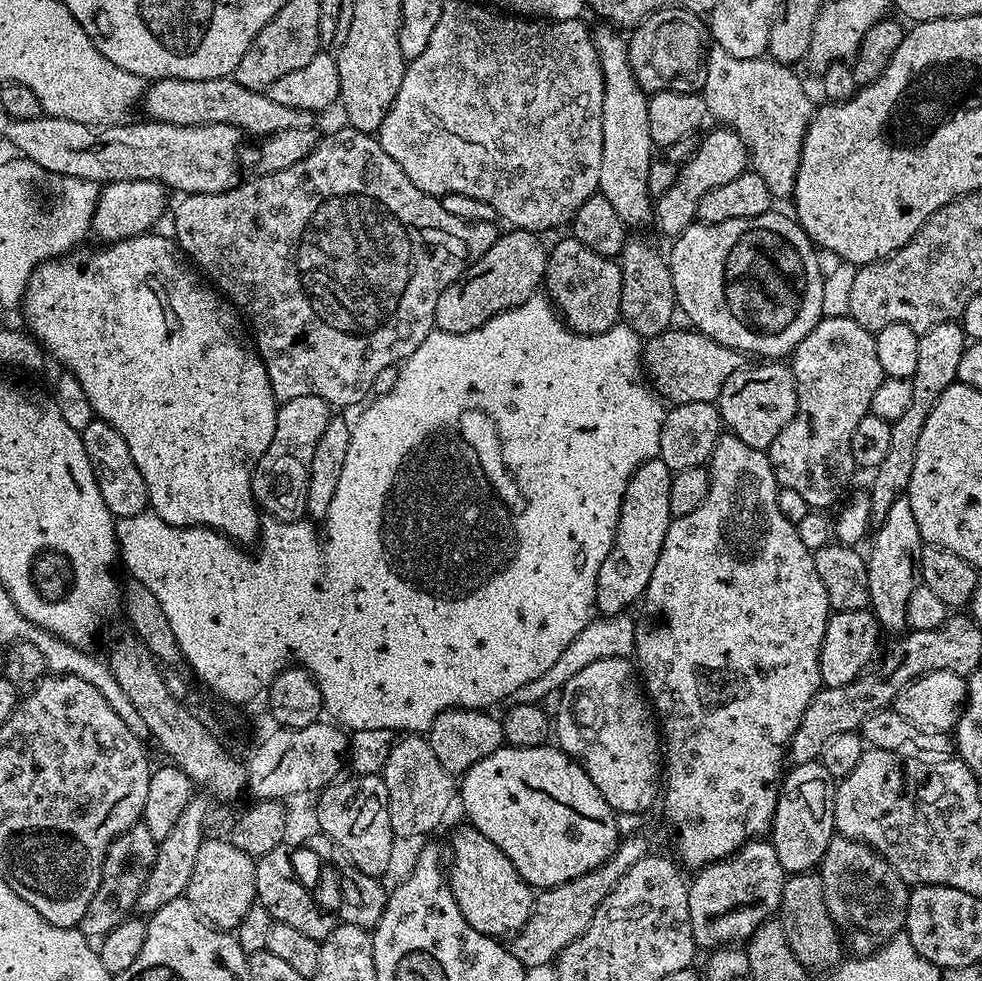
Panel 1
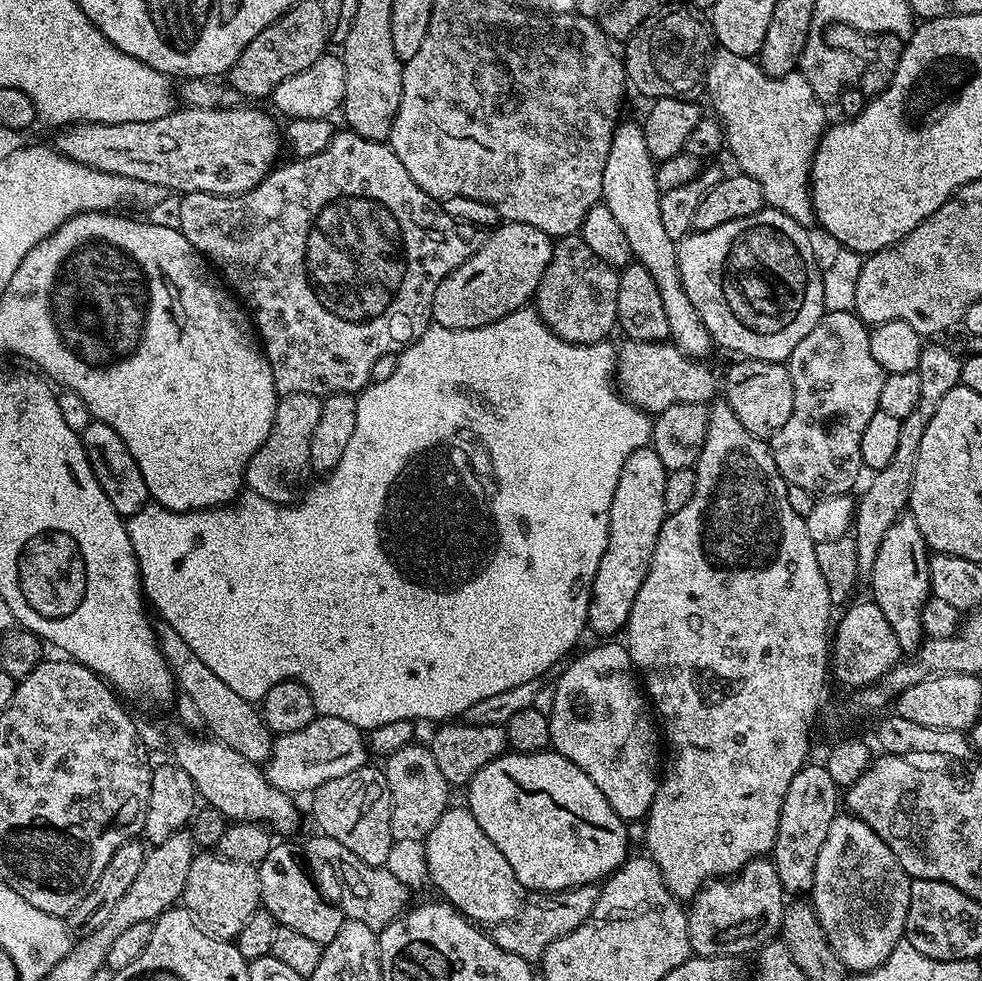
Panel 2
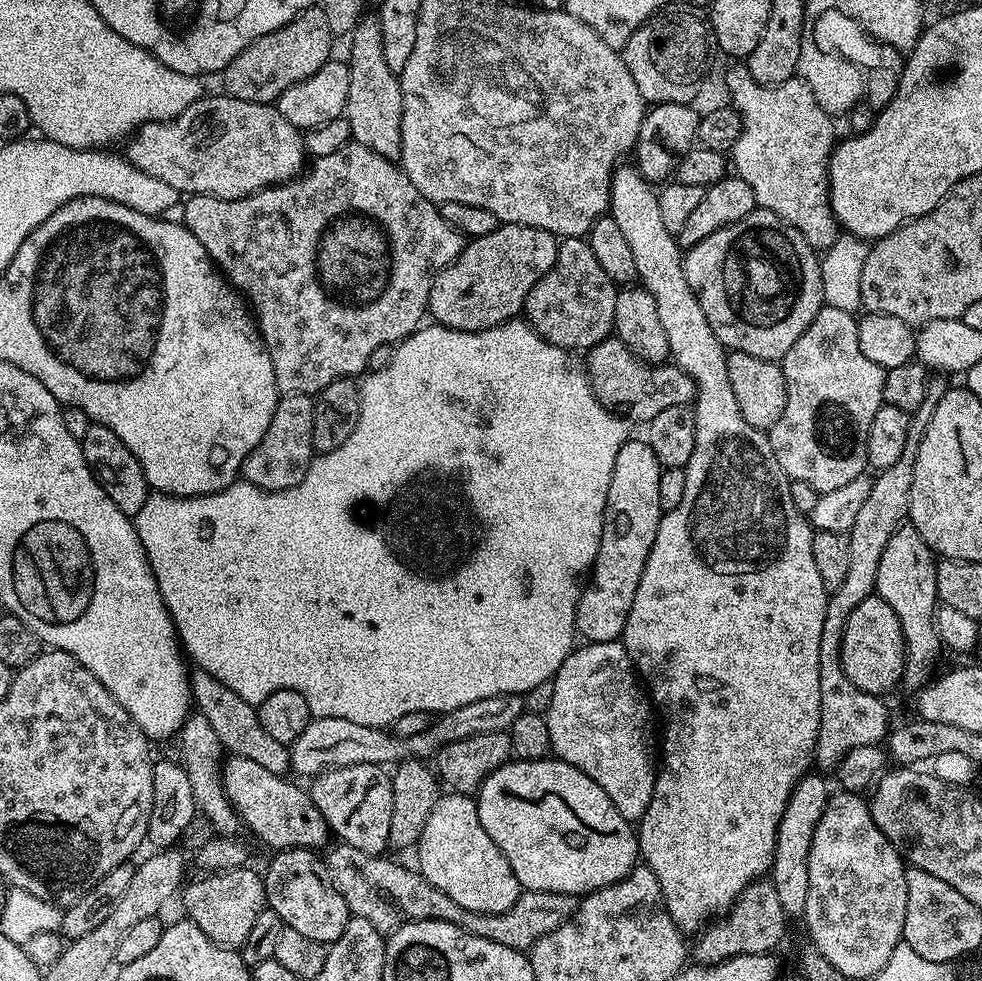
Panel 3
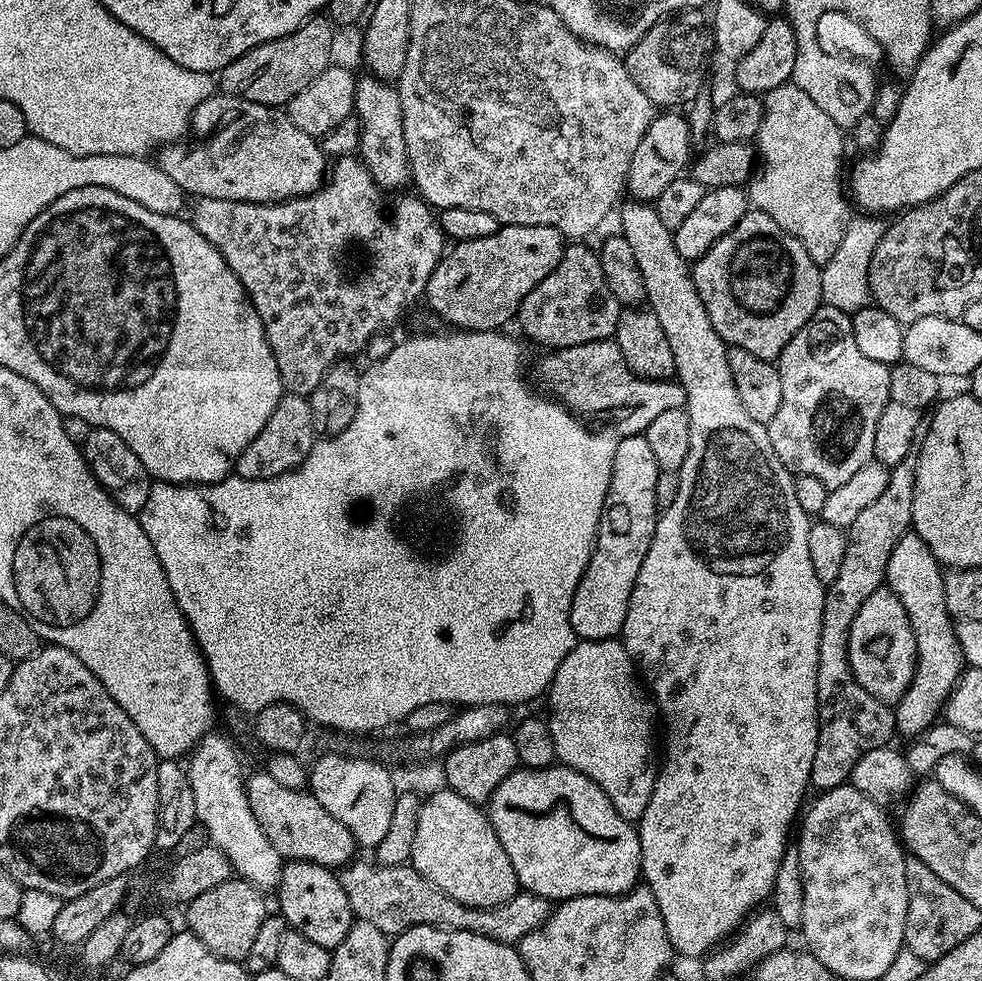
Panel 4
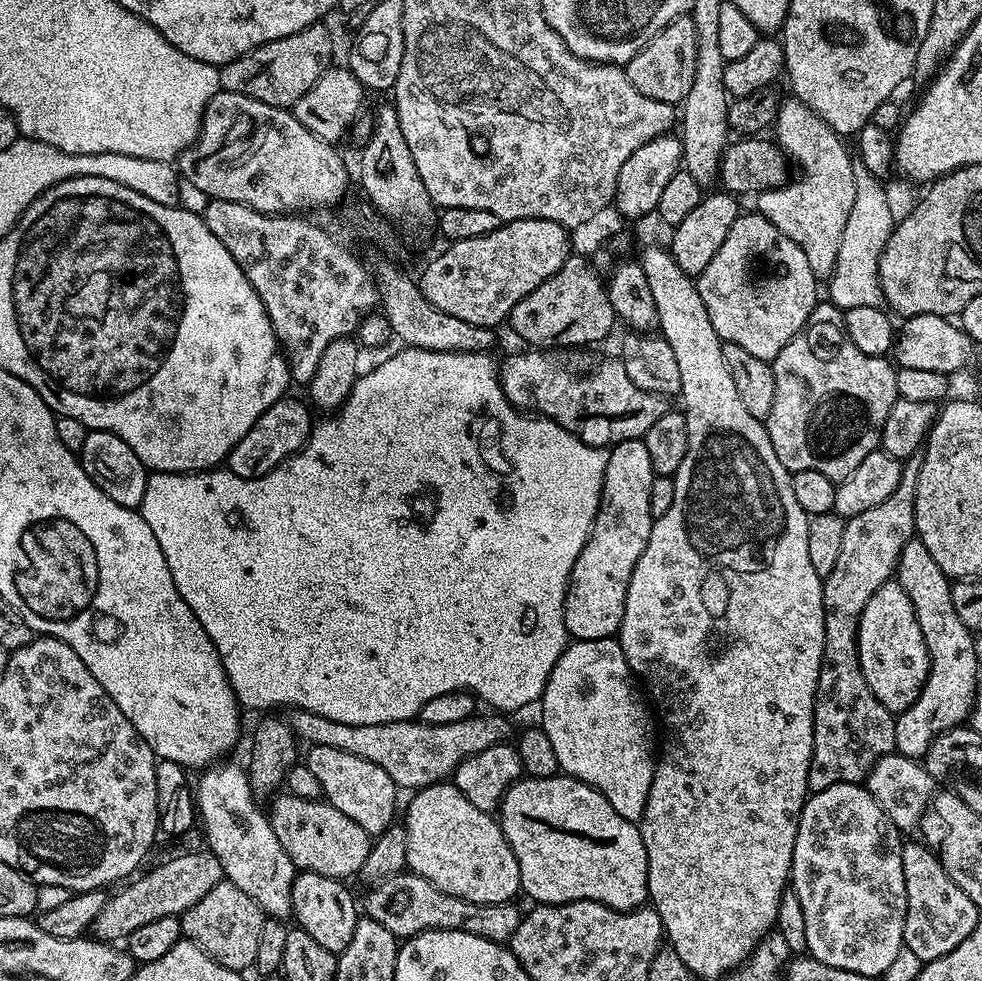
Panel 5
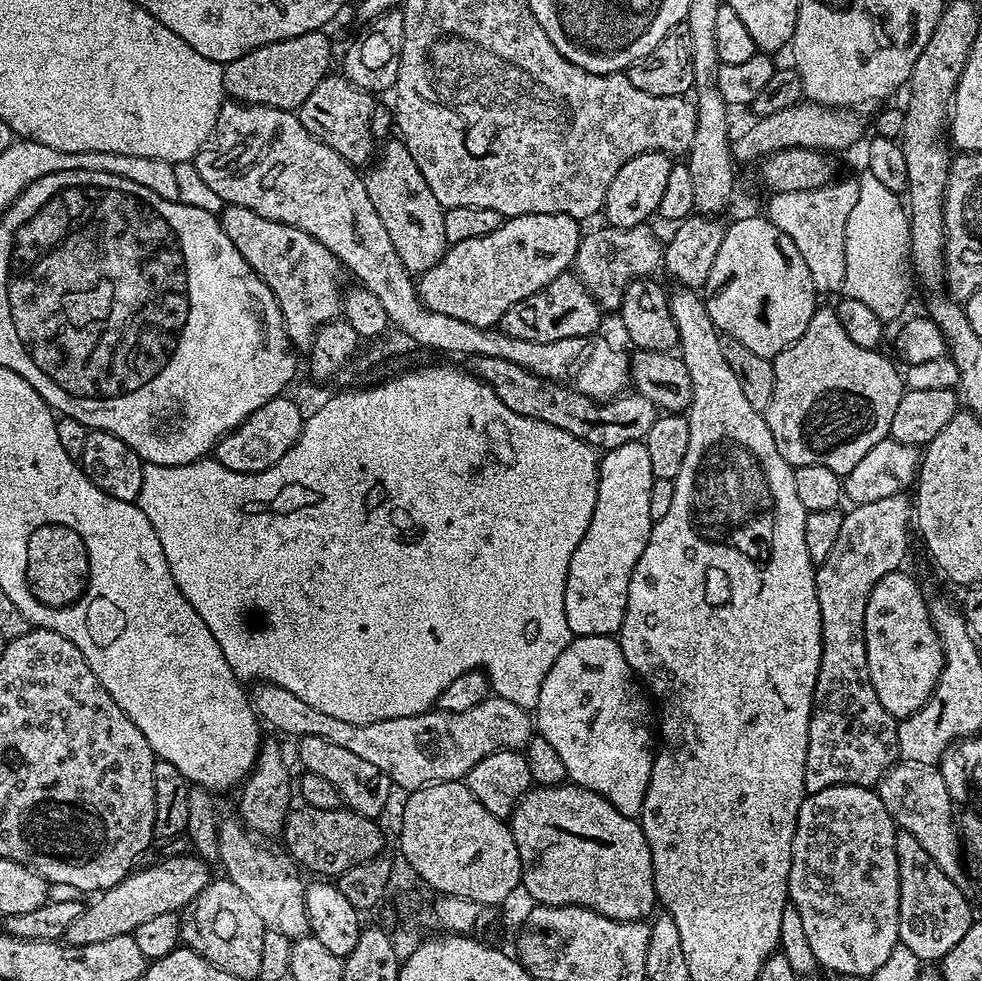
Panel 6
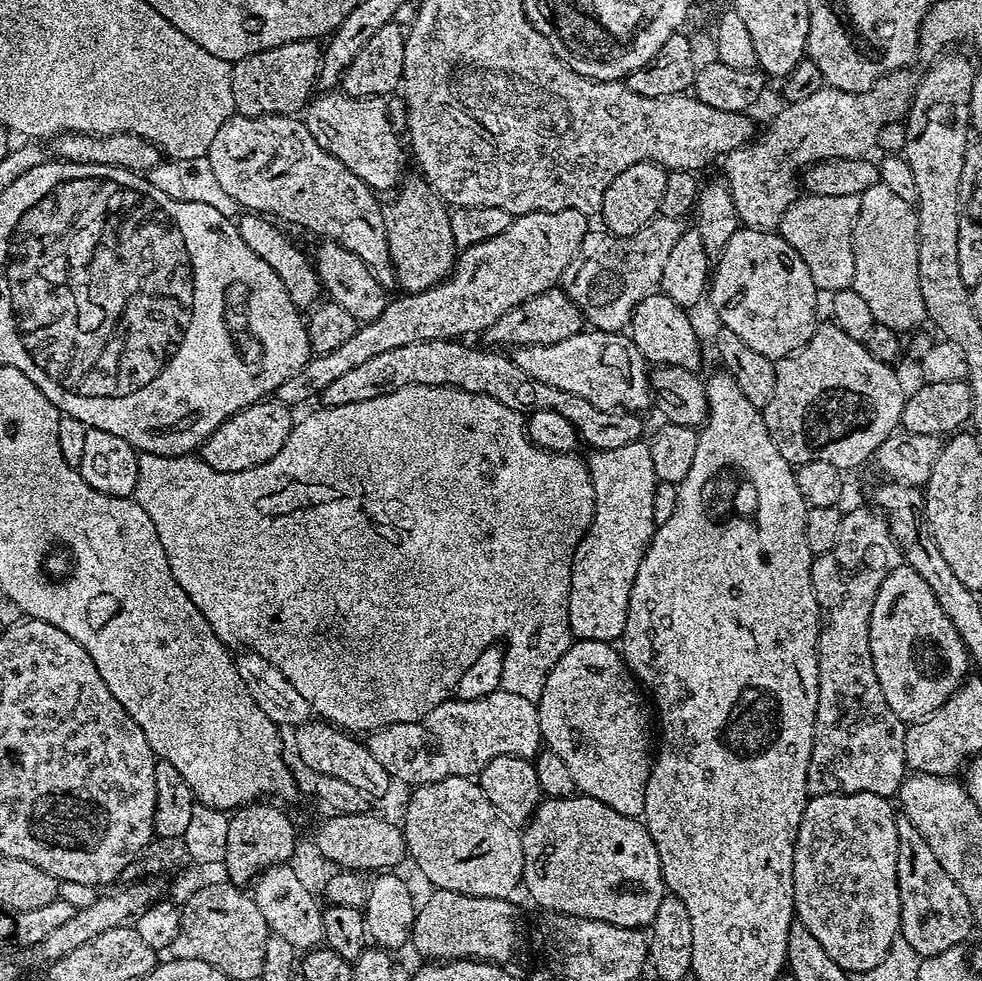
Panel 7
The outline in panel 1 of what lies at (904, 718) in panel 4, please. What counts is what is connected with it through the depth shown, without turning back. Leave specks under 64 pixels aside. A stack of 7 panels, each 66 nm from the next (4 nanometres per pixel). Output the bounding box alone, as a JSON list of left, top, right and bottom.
[866,495,925,634]

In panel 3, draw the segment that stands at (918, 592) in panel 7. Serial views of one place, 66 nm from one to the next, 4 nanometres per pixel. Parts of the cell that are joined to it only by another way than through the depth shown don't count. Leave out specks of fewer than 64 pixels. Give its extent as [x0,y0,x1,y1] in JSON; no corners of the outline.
[840,596,905,696]

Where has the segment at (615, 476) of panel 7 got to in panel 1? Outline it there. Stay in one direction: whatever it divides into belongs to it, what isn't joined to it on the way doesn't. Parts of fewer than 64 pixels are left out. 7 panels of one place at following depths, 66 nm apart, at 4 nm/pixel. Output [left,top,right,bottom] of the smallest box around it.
[596,458,674,617]

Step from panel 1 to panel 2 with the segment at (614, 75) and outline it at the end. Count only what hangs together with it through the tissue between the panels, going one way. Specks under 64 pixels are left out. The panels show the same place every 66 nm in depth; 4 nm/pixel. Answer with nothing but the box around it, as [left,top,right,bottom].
[601,118,714,358]

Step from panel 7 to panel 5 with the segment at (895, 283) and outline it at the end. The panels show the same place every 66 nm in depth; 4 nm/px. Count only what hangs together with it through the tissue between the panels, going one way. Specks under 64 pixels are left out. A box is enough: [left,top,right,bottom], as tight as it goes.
[826,163,898,310]

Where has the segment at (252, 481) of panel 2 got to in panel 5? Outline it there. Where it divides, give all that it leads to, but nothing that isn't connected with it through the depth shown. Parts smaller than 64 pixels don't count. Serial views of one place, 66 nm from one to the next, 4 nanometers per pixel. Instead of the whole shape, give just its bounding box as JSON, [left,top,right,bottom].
[226,398,314,478]

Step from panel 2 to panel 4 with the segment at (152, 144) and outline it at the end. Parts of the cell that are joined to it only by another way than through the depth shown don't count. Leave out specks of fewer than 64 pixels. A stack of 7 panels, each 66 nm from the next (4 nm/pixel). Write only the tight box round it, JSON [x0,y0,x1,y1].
[158,94,330,204]

